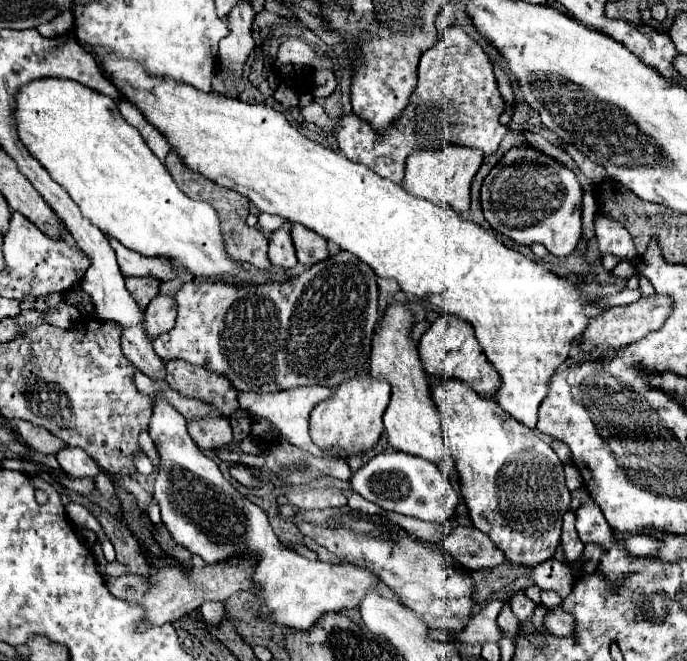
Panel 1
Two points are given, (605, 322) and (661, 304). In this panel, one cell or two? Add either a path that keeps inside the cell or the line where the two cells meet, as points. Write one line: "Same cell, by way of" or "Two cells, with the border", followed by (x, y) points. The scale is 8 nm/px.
Same cell, by way of (650, 305)

